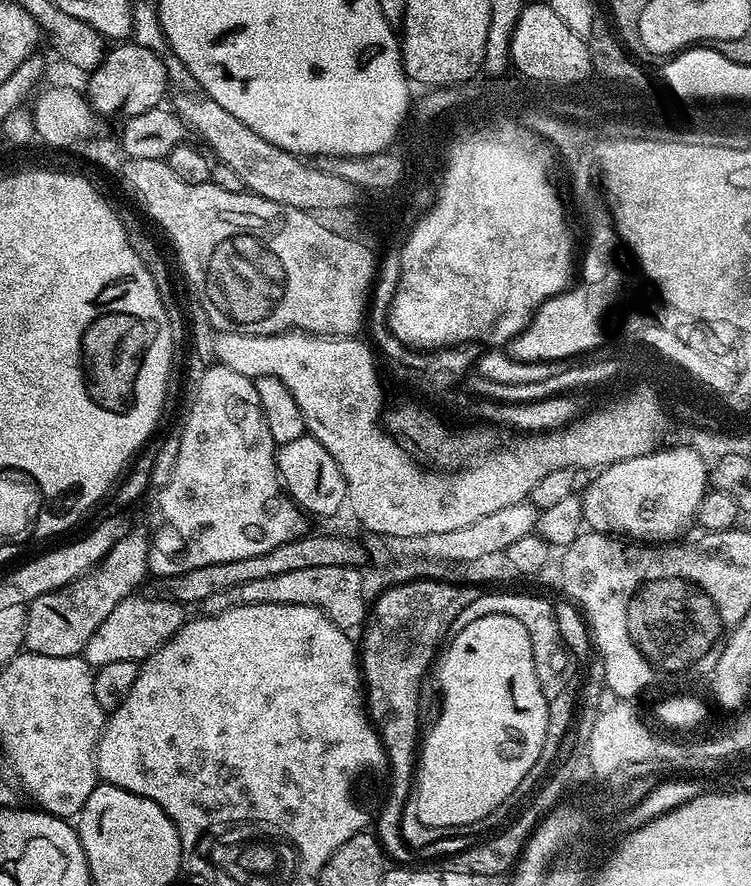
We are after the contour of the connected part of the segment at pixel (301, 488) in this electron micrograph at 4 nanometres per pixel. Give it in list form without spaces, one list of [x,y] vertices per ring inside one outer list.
[[[305,434],[294,438],[294,442],[279,445],[276,450],[276,470],[280,473],[285,492],[309,517],[332,516],[340,507],[345,507],[348,491],[342,470],[338,470],[338,462],[330,458],[330,450],[326,450],[326,446],[322,446],[322,442],[314,437]]]

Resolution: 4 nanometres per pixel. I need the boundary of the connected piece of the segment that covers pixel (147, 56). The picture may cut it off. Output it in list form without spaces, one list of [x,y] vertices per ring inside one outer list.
[[[120,42],[115,46],[109,47],[105,51],[104,61],[94,69],[87,77],[87,80],[86,95],[88,102],[91,104],[93,112],[100,118],[104,118],[104,116],[127,118],[134,114],[142,114],[146,110],[157,107],[163,101],[160,99],[163,98],[164,91],[170,88],[166,66],[162,66],[162,58],[158,58],[158,54],[146,50],[146,46],[138,46],[131,42]]]

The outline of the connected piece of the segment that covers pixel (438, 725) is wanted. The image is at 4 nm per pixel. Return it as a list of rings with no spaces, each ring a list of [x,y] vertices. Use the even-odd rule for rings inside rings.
[[[490,614],[486,618],[478,618],[478,622],[470,622],[466,630],[455,633],[447,641],[446,651],[439,657],[438,668],[439,664],[440,692],[444,695],[444,701],[440,704],[440,713],[432,729],[429,732],[427,729],[418,752],[414,797],[418,819],[426,822],[426,826],[450,826],[460,830],[486,818],[486,814],[502,806],[502,802],[518,790],[518,782],[526,778],[530,766],[538,762],[542,742],[546,742],[549,697],[546,689],[538,686],[538,674],[534,674],[534,654],[530,650],[530,634],[526,634],[518,618]]]

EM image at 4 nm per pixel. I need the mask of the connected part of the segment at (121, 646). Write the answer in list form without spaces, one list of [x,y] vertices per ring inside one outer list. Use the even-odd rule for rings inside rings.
[[[155,594],[140,595],[122,598],[122,602],[118,602],[102,621],[102,626],[90,634],[90,642],[86,642],[82,655],[93,669],[110,666],[110,662],[143,662],[184,625],[186,608],[179,600],[164,600]]]

